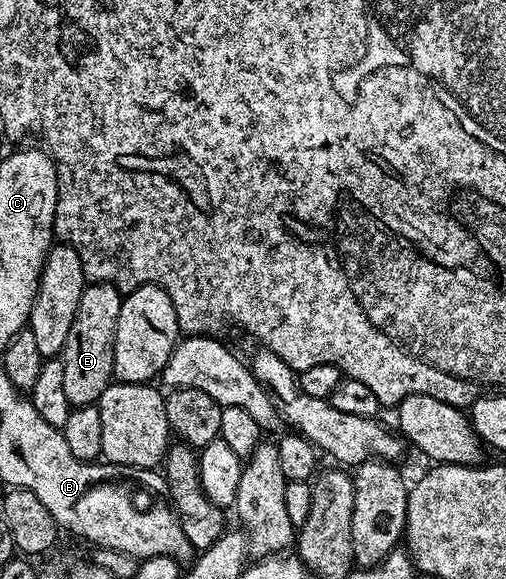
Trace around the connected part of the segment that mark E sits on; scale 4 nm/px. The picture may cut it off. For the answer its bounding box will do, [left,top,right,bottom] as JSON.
[60,282,123,408]

